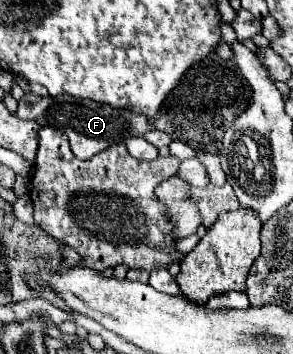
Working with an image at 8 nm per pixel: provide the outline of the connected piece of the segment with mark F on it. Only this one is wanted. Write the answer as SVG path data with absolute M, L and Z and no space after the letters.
M34 92L24 94L24 98L18 102L18 116L24 120L36 120L40 126L54 126L68 134L70 144L74 148L74 154L82 160L92 158L94 154L102 152L110 144L126 142L134 136L144 136L148 130L154 128L154 120L146 118L142 114L134 114L122 108L110 108L108 104L98 104L94 100L78 100L74 96L36 96Z

